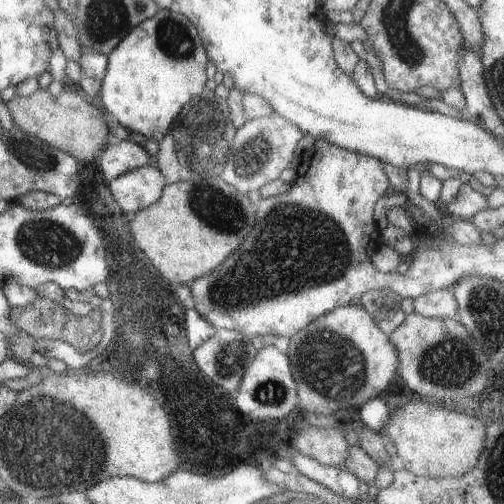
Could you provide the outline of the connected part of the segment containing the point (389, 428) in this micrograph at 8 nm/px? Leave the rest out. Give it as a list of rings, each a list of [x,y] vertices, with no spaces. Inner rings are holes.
[[[414,398],[406,406],[402,406],[390,414],[388,422],[382,433],[389,442],[393,442],[398,450],[397,463],[405,472],[410,472],[418,477],[439,478],[446,476],[462,476],[470,468],[476,466],[486,439],[486,422],[478,420],[464,413],[446,408],[444,403],[436,405],[433,400],[423,402],[419,398]]]

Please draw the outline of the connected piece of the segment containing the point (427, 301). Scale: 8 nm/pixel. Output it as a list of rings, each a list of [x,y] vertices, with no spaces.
[[[443,288],[438,292],[428,292],[414,299],[414,313],[433,318],[455,318],[457,303],[452,288]]]

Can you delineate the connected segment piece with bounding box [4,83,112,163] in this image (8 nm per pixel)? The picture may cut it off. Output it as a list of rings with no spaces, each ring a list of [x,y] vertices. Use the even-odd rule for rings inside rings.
[[[69,83],[58,96],[50,94],[48,89],[38,88],[30,96],[16,93],[11,100],[4,101],[4,104],[20,132],[66,152],[82,163],[93,162],[98,152],[102,152],[102,148],[112,139],[102,118],[102,108],[86,98],[75,85]]]

